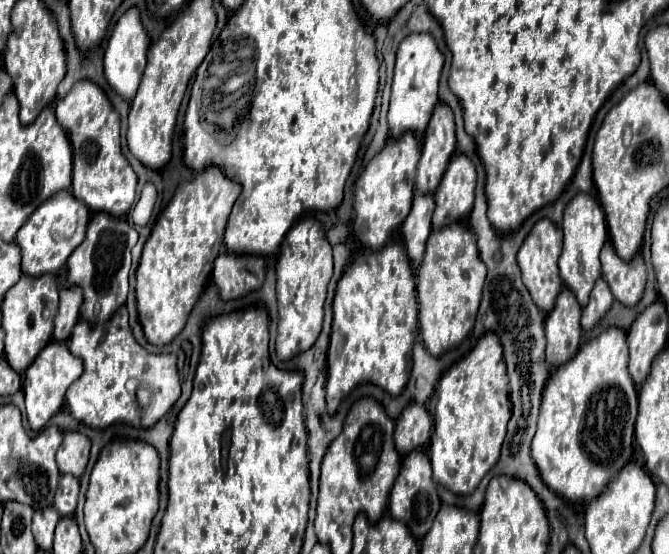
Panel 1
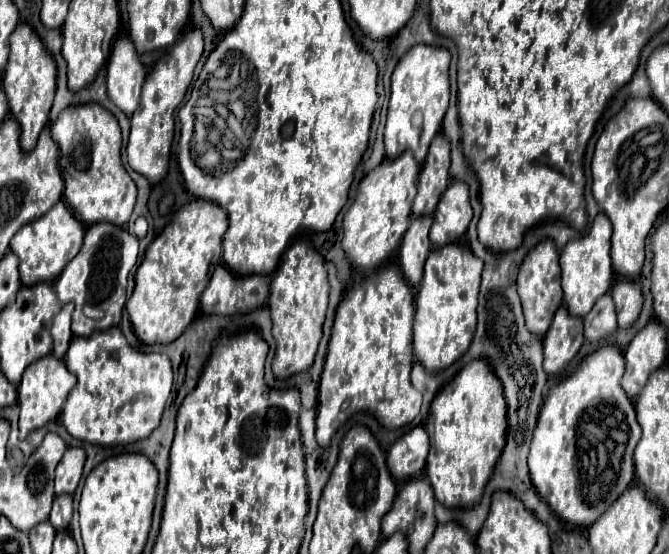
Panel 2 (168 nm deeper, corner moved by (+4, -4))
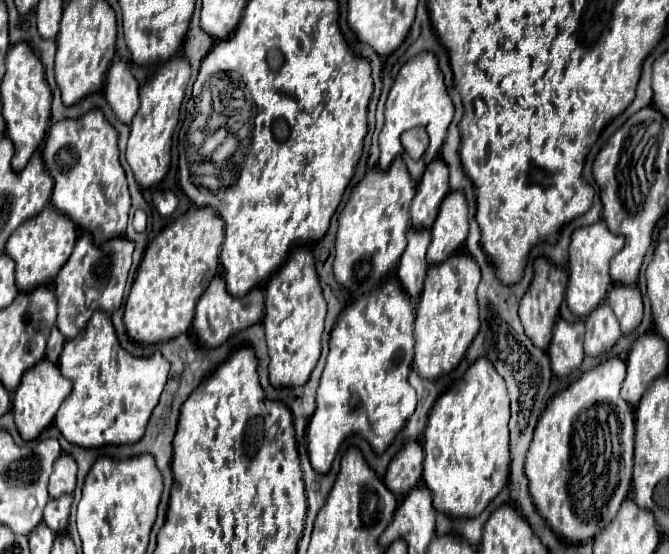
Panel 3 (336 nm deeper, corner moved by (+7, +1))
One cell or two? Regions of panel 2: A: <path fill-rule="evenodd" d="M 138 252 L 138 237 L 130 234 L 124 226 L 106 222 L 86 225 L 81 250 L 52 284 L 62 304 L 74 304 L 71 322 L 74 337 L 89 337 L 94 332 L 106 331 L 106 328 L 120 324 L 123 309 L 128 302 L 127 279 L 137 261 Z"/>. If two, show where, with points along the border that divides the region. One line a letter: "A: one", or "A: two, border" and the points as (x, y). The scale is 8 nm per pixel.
A: one

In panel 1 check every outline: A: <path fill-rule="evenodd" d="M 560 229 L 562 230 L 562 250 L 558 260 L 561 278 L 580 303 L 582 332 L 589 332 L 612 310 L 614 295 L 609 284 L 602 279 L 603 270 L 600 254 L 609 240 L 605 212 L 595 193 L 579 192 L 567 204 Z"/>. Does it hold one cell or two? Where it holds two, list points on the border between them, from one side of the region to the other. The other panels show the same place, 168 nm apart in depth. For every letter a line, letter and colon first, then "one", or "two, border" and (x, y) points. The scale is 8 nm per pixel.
A: two, border (601, 278), (594, 283), (587, 304), (582, 308)

